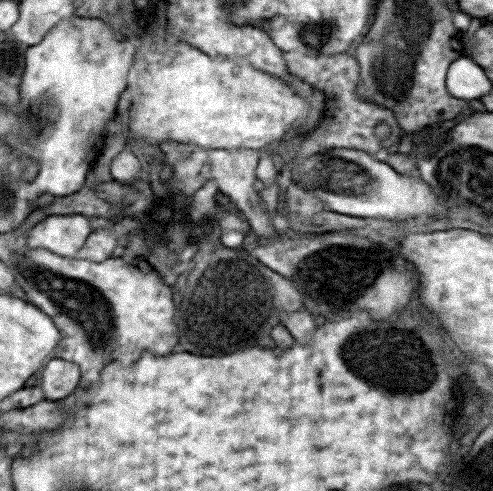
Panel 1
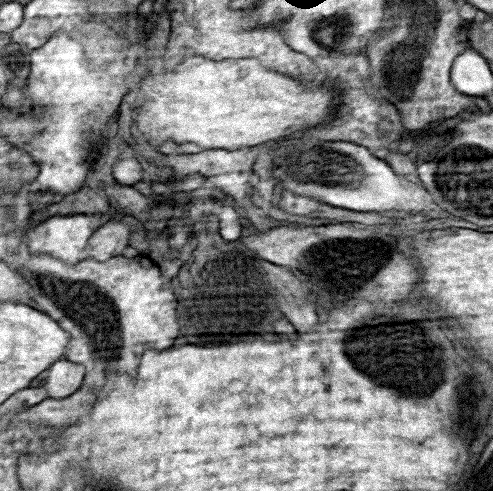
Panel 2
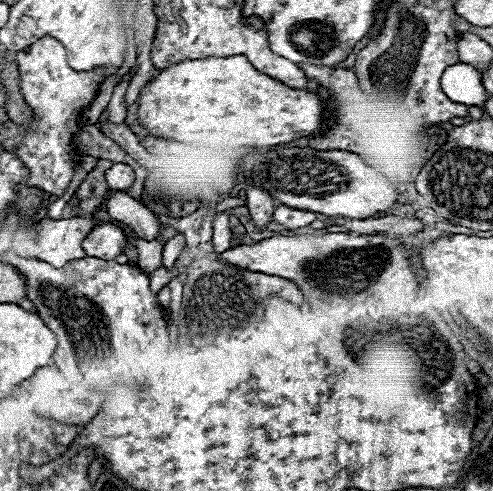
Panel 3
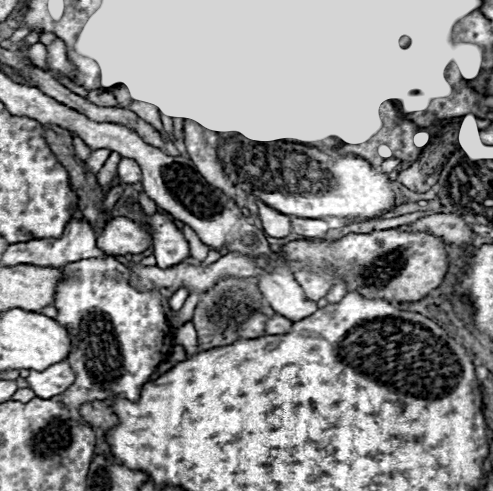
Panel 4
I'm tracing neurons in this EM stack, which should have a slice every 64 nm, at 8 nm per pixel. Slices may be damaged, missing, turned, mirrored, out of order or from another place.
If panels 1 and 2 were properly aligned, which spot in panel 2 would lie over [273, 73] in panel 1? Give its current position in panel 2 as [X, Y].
[283, 73]

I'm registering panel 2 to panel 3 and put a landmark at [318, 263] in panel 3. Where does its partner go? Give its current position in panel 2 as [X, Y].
[325, 254]

